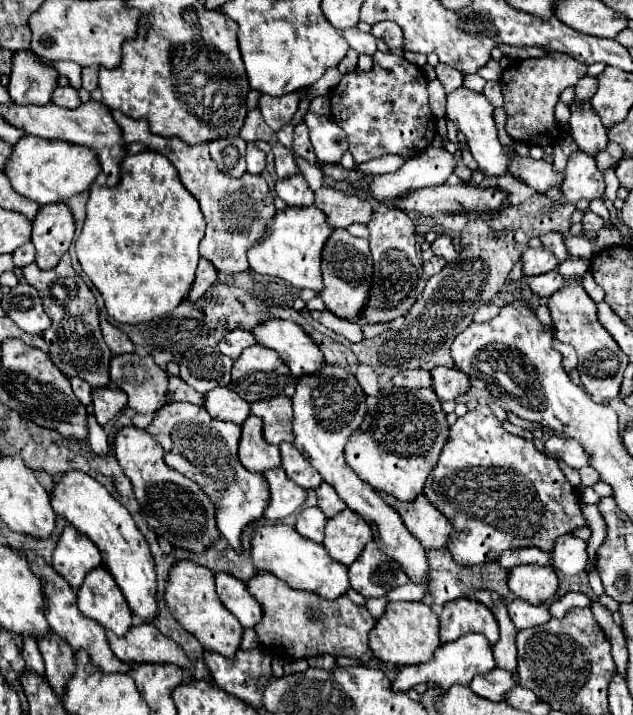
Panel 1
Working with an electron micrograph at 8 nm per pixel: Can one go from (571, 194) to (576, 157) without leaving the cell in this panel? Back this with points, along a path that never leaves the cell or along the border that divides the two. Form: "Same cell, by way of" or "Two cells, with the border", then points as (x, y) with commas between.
Same cell, by way of (573, 194)

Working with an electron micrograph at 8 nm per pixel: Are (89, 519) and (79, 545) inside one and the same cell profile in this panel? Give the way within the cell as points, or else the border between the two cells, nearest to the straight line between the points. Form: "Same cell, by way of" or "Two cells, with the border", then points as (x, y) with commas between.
Two cells, with the border (68, 523), (76, 528), (78, 532), (90, 538), (98, 547), (101, 554), (101, 565)

